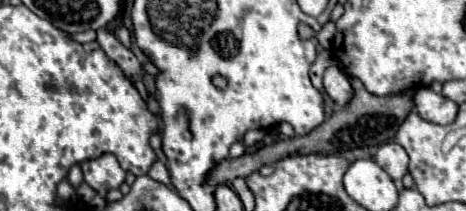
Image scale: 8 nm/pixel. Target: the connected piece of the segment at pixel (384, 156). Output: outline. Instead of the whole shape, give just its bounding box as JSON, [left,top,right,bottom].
[374,143,408,181]

